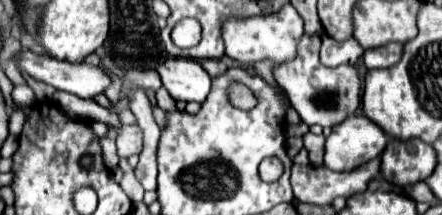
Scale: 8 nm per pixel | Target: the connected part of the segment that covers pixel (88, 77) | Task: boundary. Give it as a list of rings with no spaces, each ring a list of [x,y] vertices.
[[[30,50],[20,52],[18,66],[32,78],[80,98],[94,98],[98,94],[104,94],[112,84],[110,74],[106,74],[100,66],[92,66],[86,62],[70,64],[48,56],[38,56]]]

